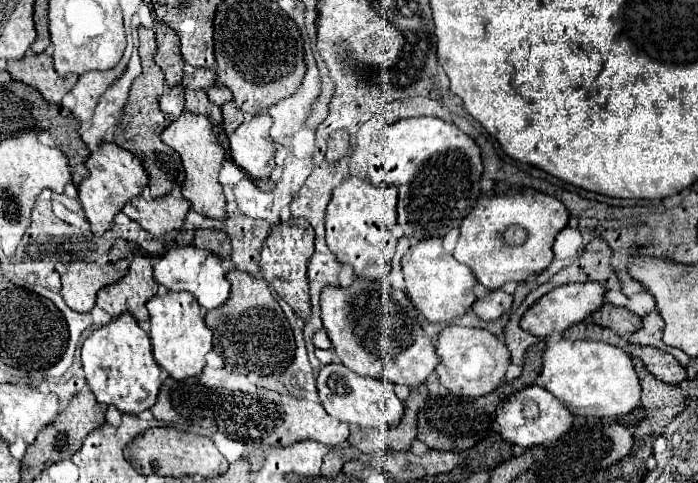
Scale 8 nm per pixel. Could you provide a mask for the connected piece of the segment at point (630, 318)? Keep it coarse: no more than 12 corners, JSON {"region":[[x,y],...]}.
{"region":[[606,303],[594,323],[620,337],[642,327],[642,319],[624,307]]}

